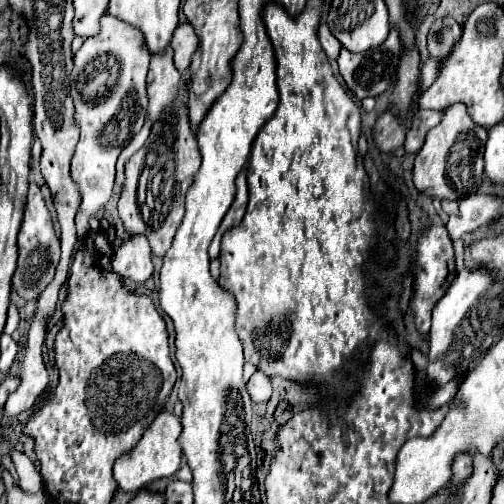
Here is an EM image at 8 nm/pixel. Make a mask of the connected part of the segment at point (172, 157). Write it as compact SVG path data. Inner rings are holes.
M183 22L177 26L171 46L175 50L175 68L181 74L183 82L179 86L179 92L173 100L173 104L169 104L161 118L153 124L151 128L151 136L145 142L145 146L135 152L127 164L125 164L125 182L123 182L123 190L121 190L121 198L119 198L119 216L125 224L125 230L129 234L145 234L149 238L151 250L155 256L163 258L167 254L167 250L173 244L173 238L177 234L177 228L181 224L181 218L185 214L185 194L193 184L193 176L199 170L199 146L197 146L197 138L191 134L189 128L189 118L187 118L187 86L189 86L189 66L191 66L191 58L199 48L197 36L193 32L193 28Z

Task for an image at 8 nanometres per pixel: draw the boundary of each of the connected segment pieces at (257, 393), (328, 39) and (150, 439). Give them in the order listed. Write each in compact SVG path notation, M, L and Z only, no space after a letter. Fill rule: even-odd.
M255 372L249 382L247 382L247 392L253 400L253 404L261 404L261 402L267 402L269 396L271 396L271 382L269 378L263 374L263 372Z
M326 23L320 25L318 38L321 46L323 46L323 50L325 50L325 54L327 54L327 58L329 58L329 60L337 60L339 50L341 50L341 44L339 44L339 40L331 34Z
M161 412L151 422L147 432L141 436L137 446L133 450L129 450L127 454L121 454L115 460L113 476L115 476L115 482L117 482L119 490L137 492L137 490L141 490L145 484L149 484L153 480L173 476L179 470L179 464L181 464L181 446L177 442L179 434L181 434L181 424L173 416L173 412Z

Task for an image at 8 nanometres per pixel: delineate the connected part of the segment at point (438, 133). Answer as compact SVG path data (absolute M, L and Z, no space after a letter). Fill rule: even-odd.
M449 106L441 122L427 134L423 148L415 156L413 186L419 194L439 200L463 200L479 190L483 180L483 150L487 130L475 126L467 114L467 106Z

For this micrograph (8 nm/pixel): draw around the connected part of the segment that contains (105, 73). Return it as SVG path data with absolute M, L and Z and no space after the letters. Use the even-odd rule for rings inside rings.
M103 14L101 30L87 38L73 56L71 72L71 98L75 104L75 124L81 132L73 160L71 176L81 192L81 208L77 212L77 236L87 232L87 220L95 216L111 198L115 182L115 162L125 144L141 130L147 116L147 92L145 78L149 70L149 50L145 36L139 28Z

